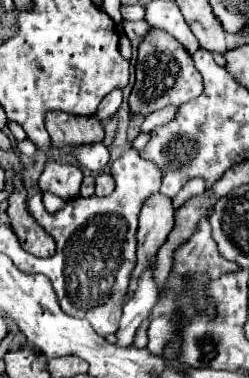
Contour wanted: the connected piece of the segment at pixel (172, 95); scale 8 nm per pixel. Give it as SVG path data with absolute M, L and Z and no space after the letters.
M150 29L146 39L138 47L136 63L136 83L128 97L128 111L132 117L148 117L168 105L180 107L182 103L198 97L202 93L202 77L194 69L188 51L172 35L160 29Z

